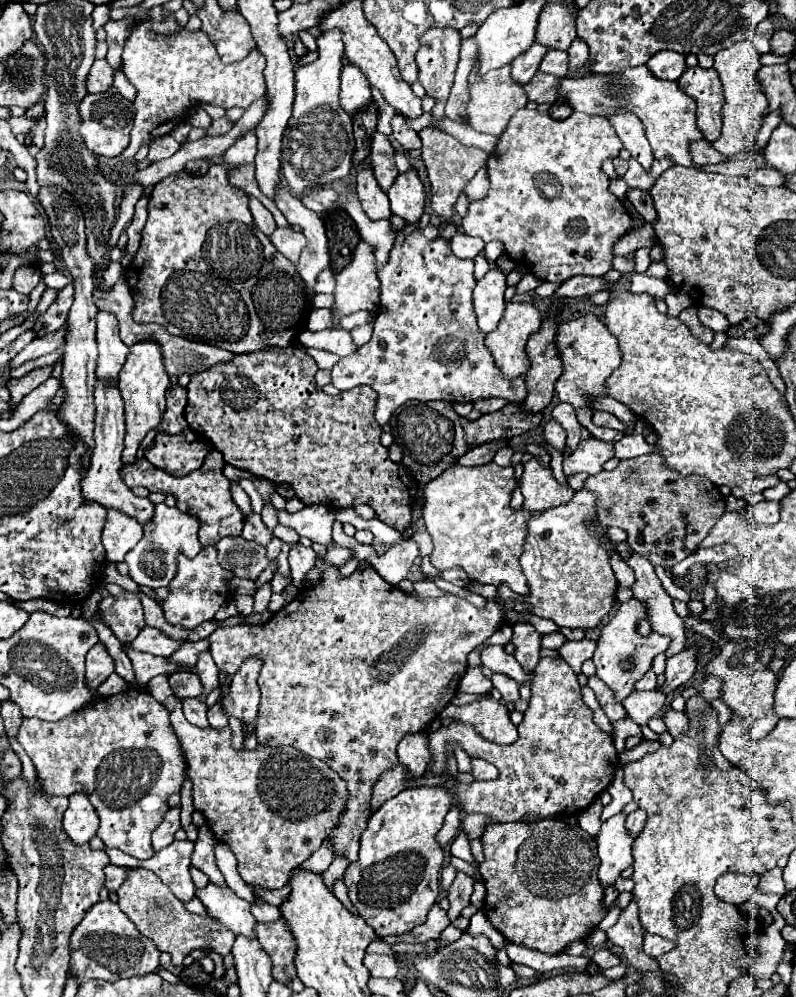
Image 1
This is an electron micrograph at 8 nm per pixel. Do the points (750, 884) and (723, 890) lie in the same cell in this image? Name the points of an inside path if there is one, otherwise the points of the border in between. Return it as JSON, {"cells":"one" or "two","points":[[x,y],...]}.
{"cells":"one","points":[[750,887]]}

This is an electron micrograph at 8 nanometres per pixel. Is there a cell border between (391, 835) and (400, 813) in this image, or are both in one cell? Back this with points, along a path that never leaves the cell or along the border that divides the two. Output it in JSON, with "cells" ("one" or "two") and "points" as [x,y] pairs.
{"cells":"one","points":[[400,825]]}

